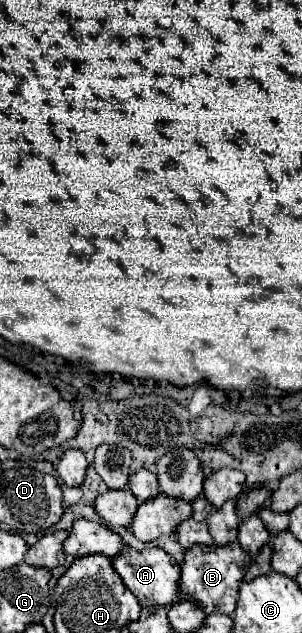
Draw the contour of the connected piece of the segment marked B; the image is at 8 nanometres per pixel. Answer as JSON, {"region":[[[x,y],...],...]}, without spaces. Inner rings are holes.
{"region":[[[238,540],[226,546],[192,546],[184,552],[184,564],[180,568],[180,590],[190,596],[206,614],[222,612],[232,616],[238,598],[238,582],[244,578],[246,562],[250,564],[250,556],[246,560],[246,552],[240,548]]]}

